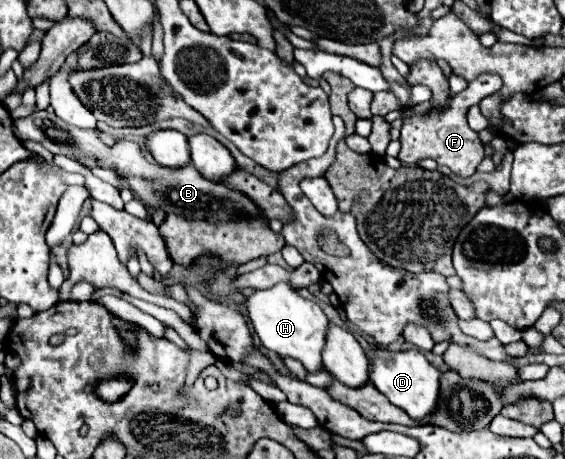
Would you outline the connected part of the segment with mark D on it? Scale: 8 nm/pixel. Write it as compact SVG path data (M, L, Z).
M380 348L374 352L370 360L370 380L372 384L398 408L402 408L412 420L424 420L438 408L440 396L440 376L442 372L434 368L422 352L418 350L404 350L404 352L388 352Z

